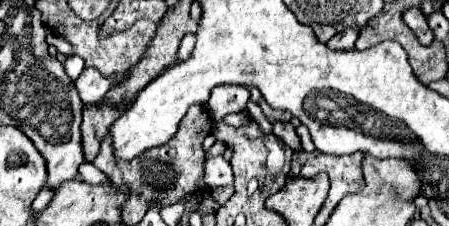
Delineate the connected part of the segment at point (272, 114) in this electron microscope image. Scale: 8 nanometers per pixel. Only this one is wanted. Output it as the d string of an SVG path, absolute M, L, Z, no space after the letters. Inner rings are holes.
M261 98L261 100L259 100L259 106L261 106L261 110L263 110L263 114L267 116L267 120L269 120L269 122L275 122L275 120L285 120L285 122L289 122L289 120L291 120L291 114L289 114L289 112L269 108L269 104L265 102L265 98Z

